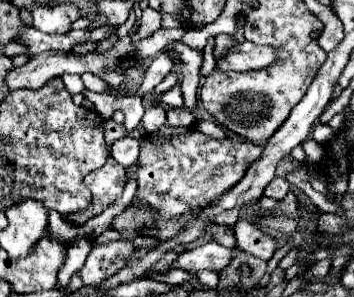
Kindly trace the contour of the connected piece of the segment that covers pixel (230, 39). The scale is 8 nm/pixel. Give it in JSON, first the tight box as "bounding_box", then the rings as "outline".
{"bounding_box":[214,23,244,57],"outline":[[[238,23],[238,31],[236,31],[234,35],[218,35],[218,37],[216,37],[216,49],[214,49],[214,55],[220,57],[220,55],[224,53],[226,47],[236,45],[236,43],[240,43],[240,41],[244,41],[244,37],[242,37],[242,25]]]}

